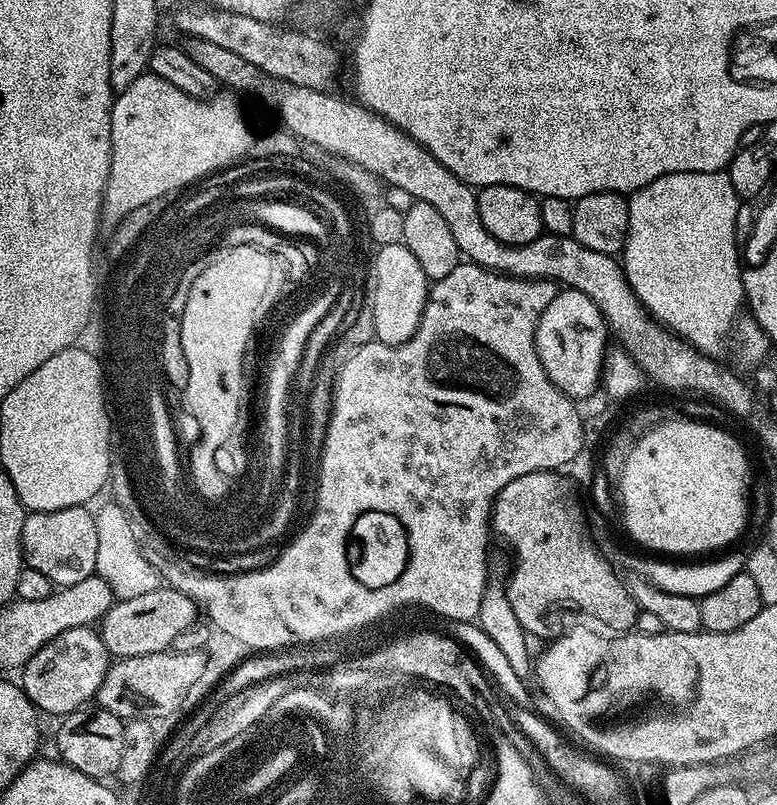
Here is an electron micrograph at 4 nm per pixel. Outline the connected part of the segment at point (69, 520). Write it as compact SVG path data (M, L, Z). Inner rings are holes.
M87 507L63 508L53 512L28 512L22 526L22 550L27 567L38 570L38 574L46 574L53 586L69 588L74 582L82 582L82 578L90 578L96 571L98 562L98 526L96 517Z

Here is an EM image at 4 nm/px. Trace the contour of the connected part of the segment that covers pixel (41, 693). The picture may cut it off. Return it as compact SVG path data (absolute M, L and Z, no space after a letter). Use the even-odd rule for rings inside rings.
M95 627L65 630L58 638L50 638L34 658L24 663L22 687L37 713L49 712L55 718L63 718L81 711L87 705L84 703L95 697L102 678L106 678L109 663L108 651Z

